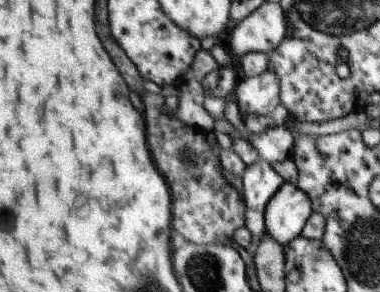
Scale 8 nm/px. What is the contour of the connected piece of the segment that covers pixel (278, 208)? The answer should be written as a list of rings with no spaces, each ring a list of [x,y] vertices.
[[[284,181],[265,204],[265,232],[284,246],[301,233],[312,213],[312,201],[305,191]]]

